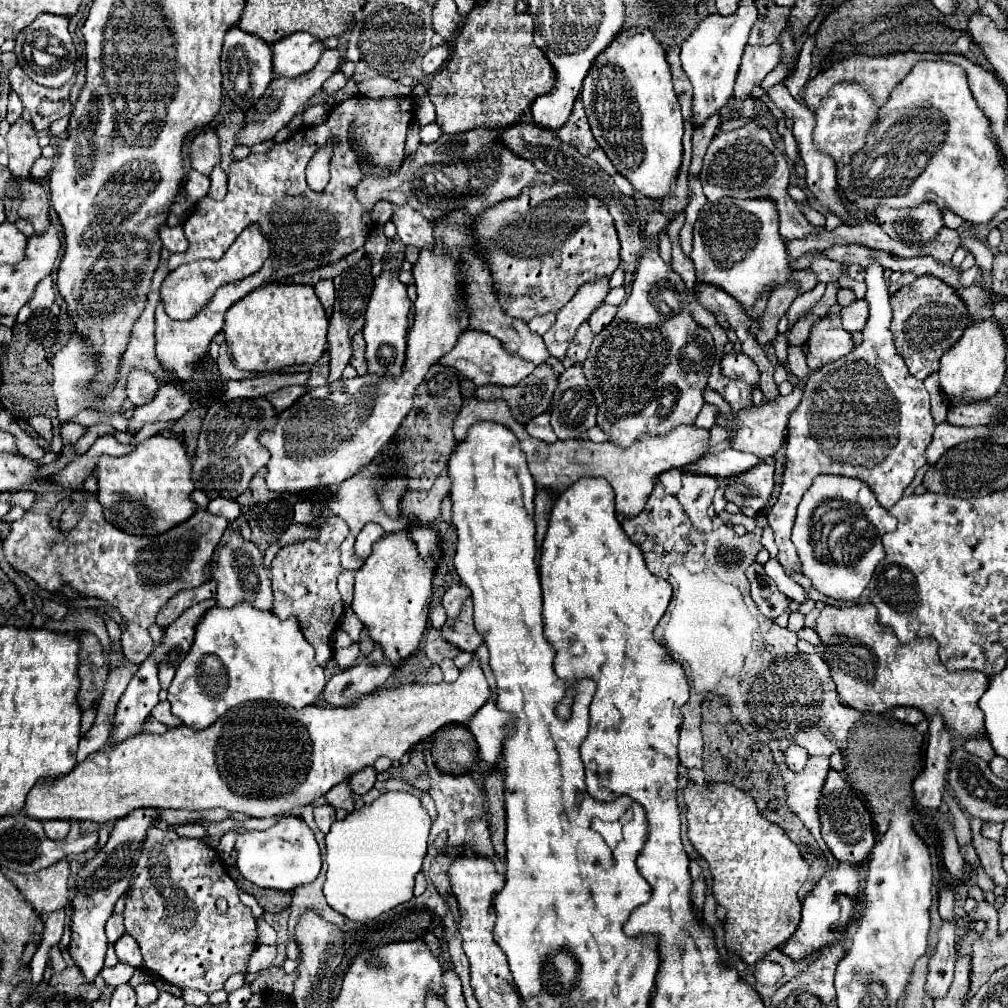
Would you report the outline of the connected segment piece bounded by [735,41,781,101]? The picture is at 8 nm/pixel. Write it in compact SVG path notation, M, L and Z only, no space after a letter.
M775 41L767 47L753 47L745 45L745 53L741 59L737 83L735 83L735 99L741 101L751 95L751 89L755 83L763 81L767 73L775 69L775 65L781 61L781 43Z

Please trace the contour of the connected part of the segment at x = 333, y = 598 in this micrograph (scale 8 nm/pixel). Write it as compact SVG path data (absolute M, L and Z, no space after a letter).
M329 515L325 525L311 525L317 529L315 539L303 539L297 543L289 543L279 549L271 563L271 581L273 581L273 613L279 619L287 619L295 615L303 629L305 639L317 651L317 663L321 667L331 659L331 635L339 627L343 615L343 601L337 591L337 575L339 575L339 545L349 533L349 527L341 517Z

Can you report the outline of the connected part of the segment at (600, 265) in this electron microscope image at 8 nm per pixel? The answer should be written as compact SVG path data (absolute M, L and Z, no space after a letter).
M561 181L555 185L535 183L523 189L519 197L505 199L491 209L485 209L477 219L475 237L487 257L487 265L495 287L499 289L499 301L505 313L523 321L531 321L533 317L551 311L557 313L583 283L595 277L611 275L619 265L621 241L609 207L599 199L575 195L575 187Z

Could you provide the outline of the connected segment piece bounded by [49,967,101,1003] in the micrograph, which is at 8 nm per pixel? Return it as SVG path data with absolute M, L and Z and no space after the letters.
M67 967L61 973L53 973L53 977L49 979L49 985L55 987L57 991L61 991L61 993L79 997L81 1001L87 1001L87 1003L97 1001L99 995L101 995L95 985L85 983L85 979L83 979L83 975L79 973L77 967Z

